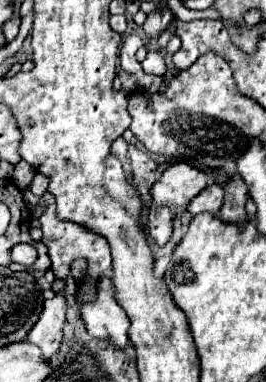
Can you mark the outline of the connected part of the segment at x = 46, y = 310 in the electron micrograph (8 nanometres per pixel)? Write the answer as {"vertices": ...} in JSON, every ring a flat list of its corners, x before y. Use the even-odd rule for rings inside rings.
{"vertices":[[55,295,51,299,45,299,41,317,33,325,33,329,27,333,25,341,37,345,41,349,43,361,47,361,51,355,57,353,63,337,63,321,65,321,65,299,63,295]]}

